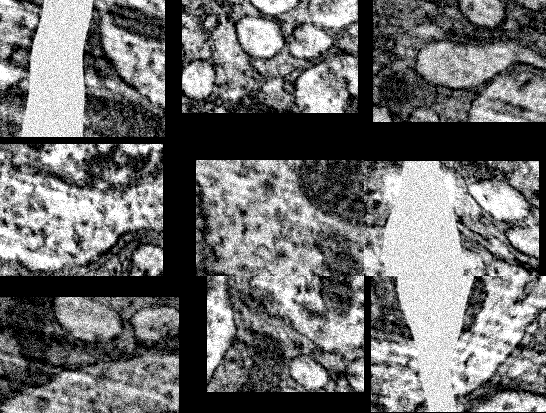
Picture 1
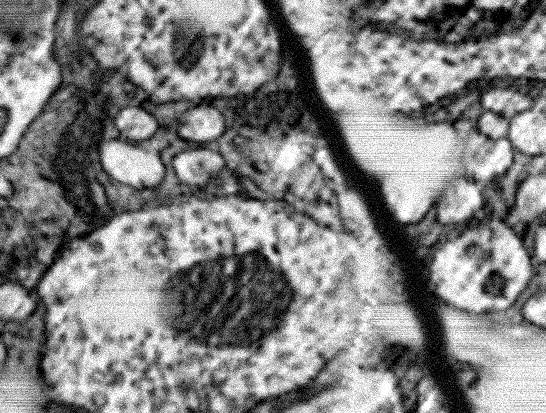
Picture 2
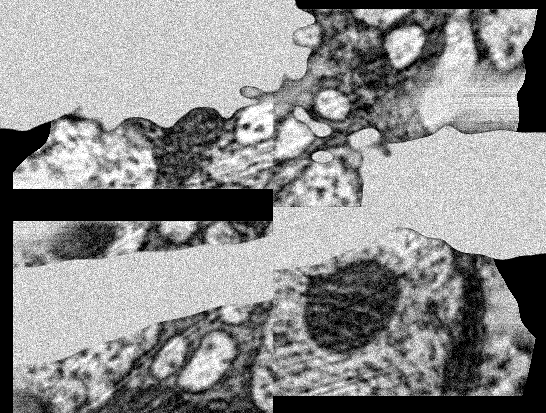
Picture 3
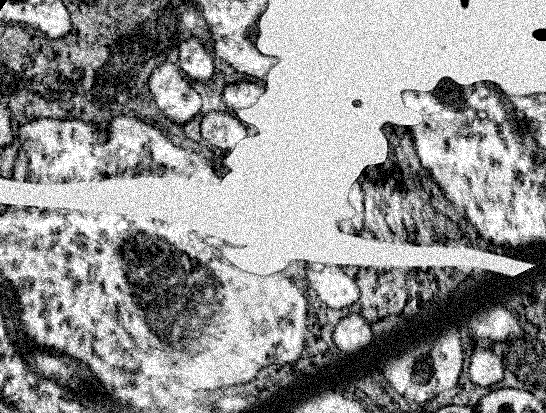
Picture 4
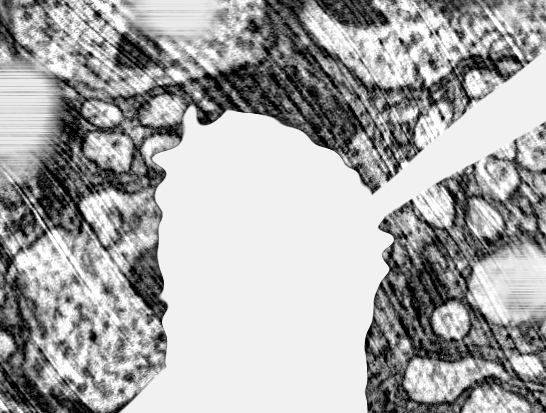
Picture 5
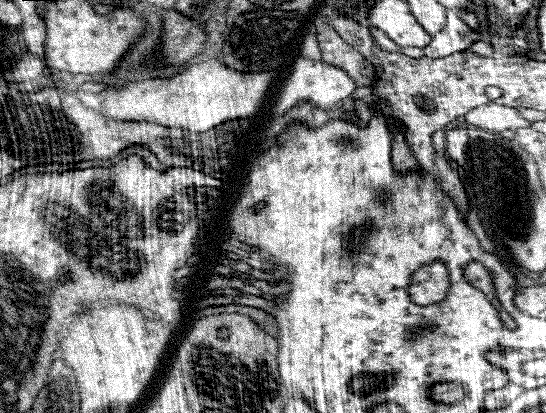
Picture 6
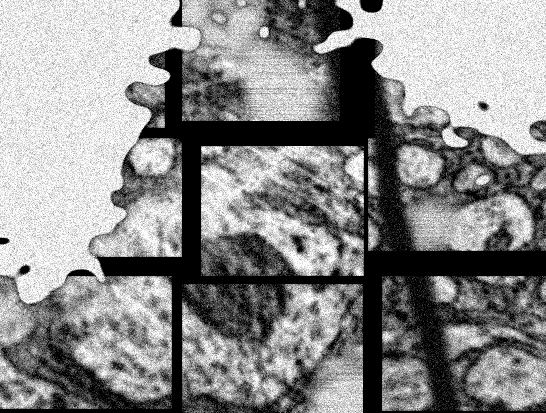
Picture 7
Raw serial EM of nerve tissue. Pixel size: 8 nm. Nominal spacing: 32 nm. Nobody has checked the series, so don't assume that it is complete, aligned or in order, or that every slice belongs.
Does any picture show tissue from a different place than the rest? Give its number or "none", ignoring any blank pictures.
6

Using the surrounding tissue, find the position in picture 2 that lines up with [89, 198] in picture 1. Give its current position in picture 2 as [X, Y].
[431, 53]

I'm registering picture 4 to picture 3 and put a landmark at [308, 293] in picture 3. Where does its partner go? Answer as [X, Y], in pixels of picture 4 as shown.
[199, 260]

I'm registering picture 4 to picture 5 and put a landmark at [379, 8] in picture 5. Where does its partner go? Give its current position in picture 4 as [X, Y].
[474, 104]

